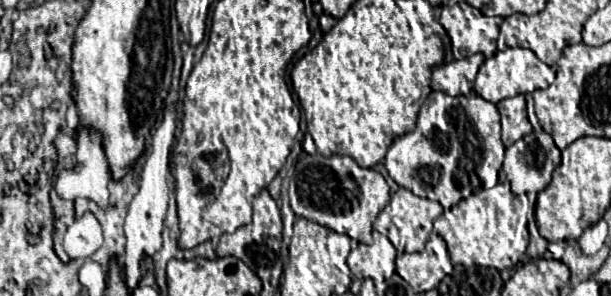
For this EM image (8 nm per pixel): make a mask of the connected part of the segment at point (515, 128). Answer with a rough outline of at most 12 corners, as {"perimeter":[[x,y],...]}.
{"perimeter":[[525,96],[505,98],[497,104],[501,138],[515,144],[531,132]]}

